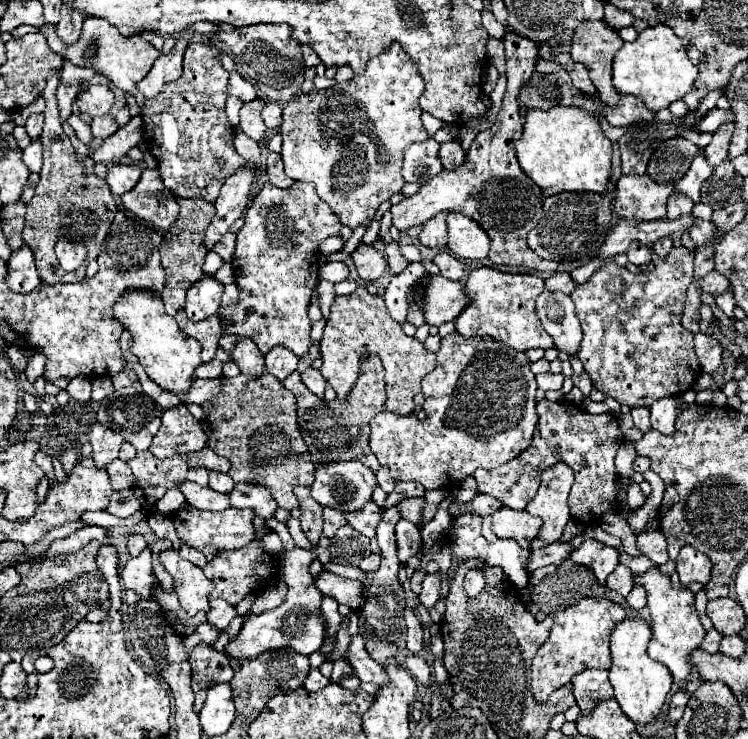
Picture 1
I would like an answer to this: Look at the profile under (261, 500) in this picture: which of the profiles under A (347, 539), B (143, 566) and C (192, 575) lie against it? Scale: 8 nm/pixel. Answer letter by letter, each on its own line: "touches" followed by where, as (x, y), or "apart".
A: apart
B: apart
C: apart

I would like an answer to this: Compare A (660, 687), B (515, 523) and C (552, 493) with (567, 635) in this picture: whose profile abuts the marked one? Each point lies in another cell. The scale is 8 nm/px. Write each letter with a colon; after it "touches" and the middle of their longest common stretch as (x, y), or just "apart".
A: touches (609, 642)
B: apart
C: apart

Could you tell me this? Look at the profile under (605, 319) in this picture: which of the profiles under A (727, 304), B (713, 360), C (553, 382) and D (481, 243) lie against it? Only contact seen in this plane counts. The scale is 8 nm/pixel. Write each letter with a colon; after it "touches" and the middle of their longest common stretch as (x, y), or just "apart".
A: apart
B: touches (697, 354)
C: apart
D: apart

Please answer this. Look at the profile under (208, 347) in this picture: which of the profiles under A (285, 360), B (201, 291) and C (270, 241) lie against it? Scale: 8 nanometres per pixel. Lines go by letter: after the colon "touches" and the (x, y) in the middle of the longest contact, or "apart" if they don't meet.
A: apart
B: touches (198, 320)
C: touches (221, 337)

